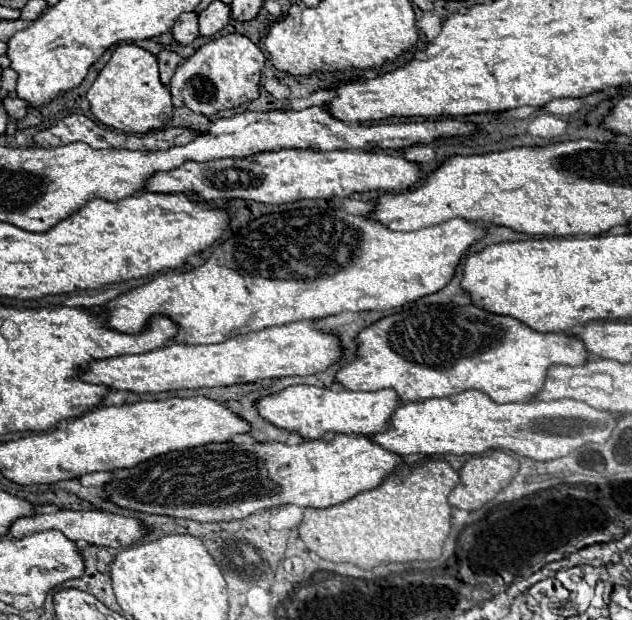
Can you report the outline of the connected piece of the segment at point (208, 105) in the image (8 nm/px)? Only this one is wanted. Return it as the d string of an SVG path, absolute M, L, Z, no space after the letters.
M228 34L222 38L214 38L178 66L170 82L170 94L174 98L182 98L182 102L192 112L212 116L220 110L240 106L260 96L258 88L264 62L266 58L262 50L256 44L252 44L246 36Z

